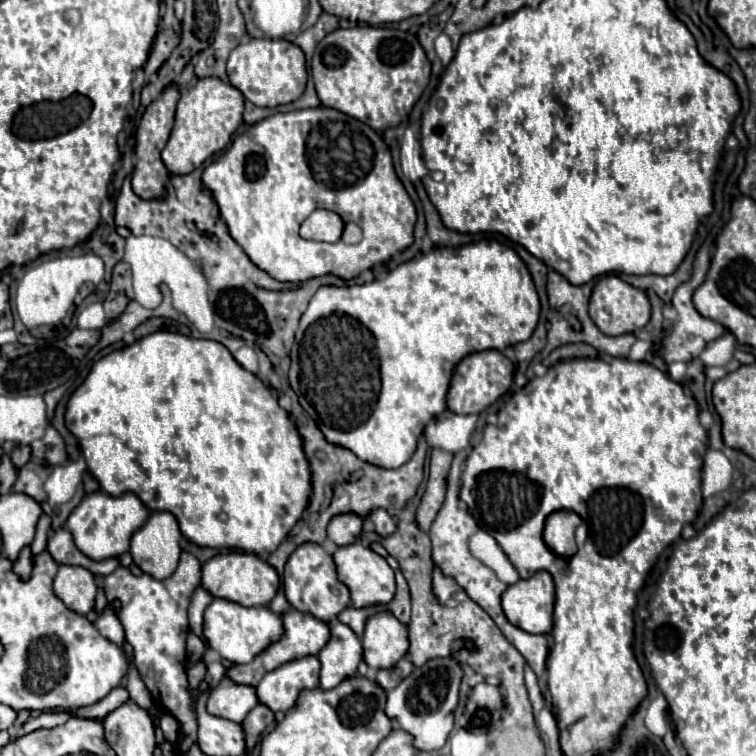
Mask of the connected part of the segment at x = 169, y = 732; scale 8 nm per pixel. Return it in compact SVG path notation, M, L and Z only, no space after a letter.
M167 713L167 715L163 715L163 717L161 717L159 727L161 727L163 735L165 735L165 741L175 743L175 739L177 739L177 721L175 721L175 717L173 717L173 715L169 715L169 713Z

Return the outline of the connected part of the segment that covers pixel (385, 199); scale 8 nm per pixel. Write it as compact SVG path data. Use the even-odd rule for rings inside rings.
M315 107L275 113L251 125L247 133L235 137L221 157L205 167L203 189L207 189L221 207L221 217L235 243L261 271L277 281L299 283L323 275L335 275L349 281L373 265L389 261L395 253L413 243L413 227L417 219L415 205L395 173L389 147L377 131L337 109ZM319 207L347 215L349 223L359 225L363 239L357 245L347 245L343 240L325 243L301 239L297 235L301 221Z

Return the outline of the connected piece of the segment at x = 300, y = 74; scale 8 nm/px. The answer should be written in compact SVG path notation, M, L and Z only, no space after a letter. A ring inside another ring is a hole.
M247 39L237 45L227 61L229 83L243 93L247 101L257 107L277 107L287 105L301 97L307 85L307 67L303 51L289 41L273 39Z

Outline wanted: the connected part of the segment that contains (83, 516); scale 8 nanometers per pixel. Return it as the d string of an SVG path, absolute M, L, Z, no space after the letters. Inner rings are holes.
M95 491L85 495L83 501L71 511L65 527L71 531L75 545L91 559L111 559L129 551L131 535L143 527L149 517L149 509L139 501L137 495L125 493L121 497L111 497L105 491Z

